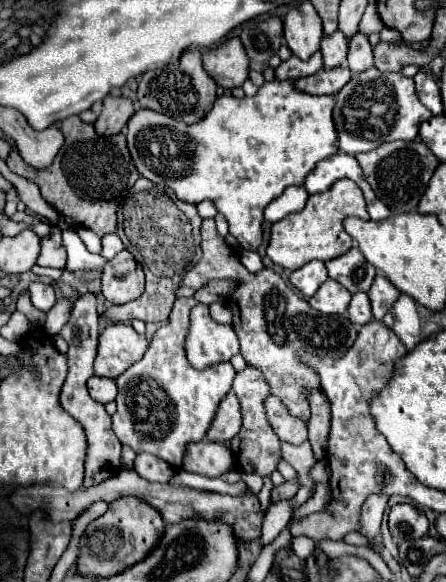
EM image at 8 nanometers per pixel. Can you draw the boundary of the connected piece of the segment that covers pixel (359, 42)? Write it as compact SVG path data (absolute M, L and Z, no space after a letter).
M357 32L349 40L349 54L347 54L347 68L351 72L363 72L373 66L373 48L365 34Z

